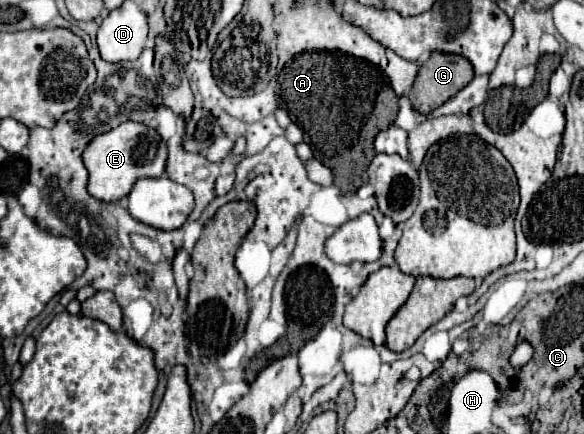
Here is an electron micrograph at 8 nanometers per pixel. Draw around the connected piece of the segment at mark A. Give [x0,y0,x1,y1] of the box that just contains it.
[278,51,384,193]

